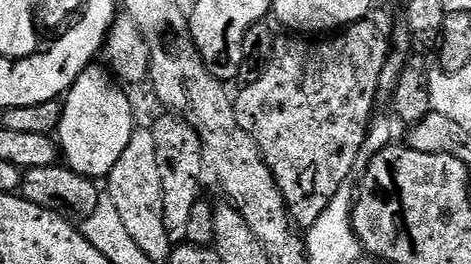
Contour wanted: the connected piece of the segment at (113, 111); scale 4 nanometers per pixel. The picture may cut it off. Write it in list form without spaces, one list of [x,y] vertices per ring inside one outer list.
[[[87,66],[67,90],[55,133],[66,165],[92,180],[101,180],[107,176],[129,144],[135,129],[133,106],[128,96],[121,90],[122,87],[111,81],[106,69],[100,66]]]

